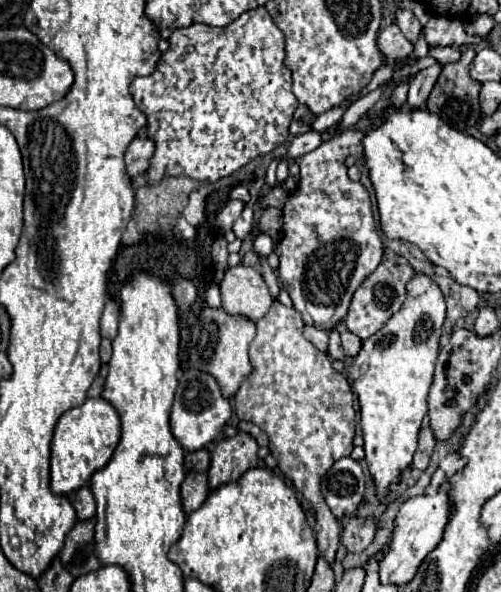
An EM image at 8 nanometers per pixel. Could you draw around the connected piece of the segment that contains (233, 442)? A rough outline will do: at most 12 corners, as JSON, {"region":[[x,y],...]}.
{"region":[[246,432],[218,442],[208,470],[216,490],[258,466]]}

